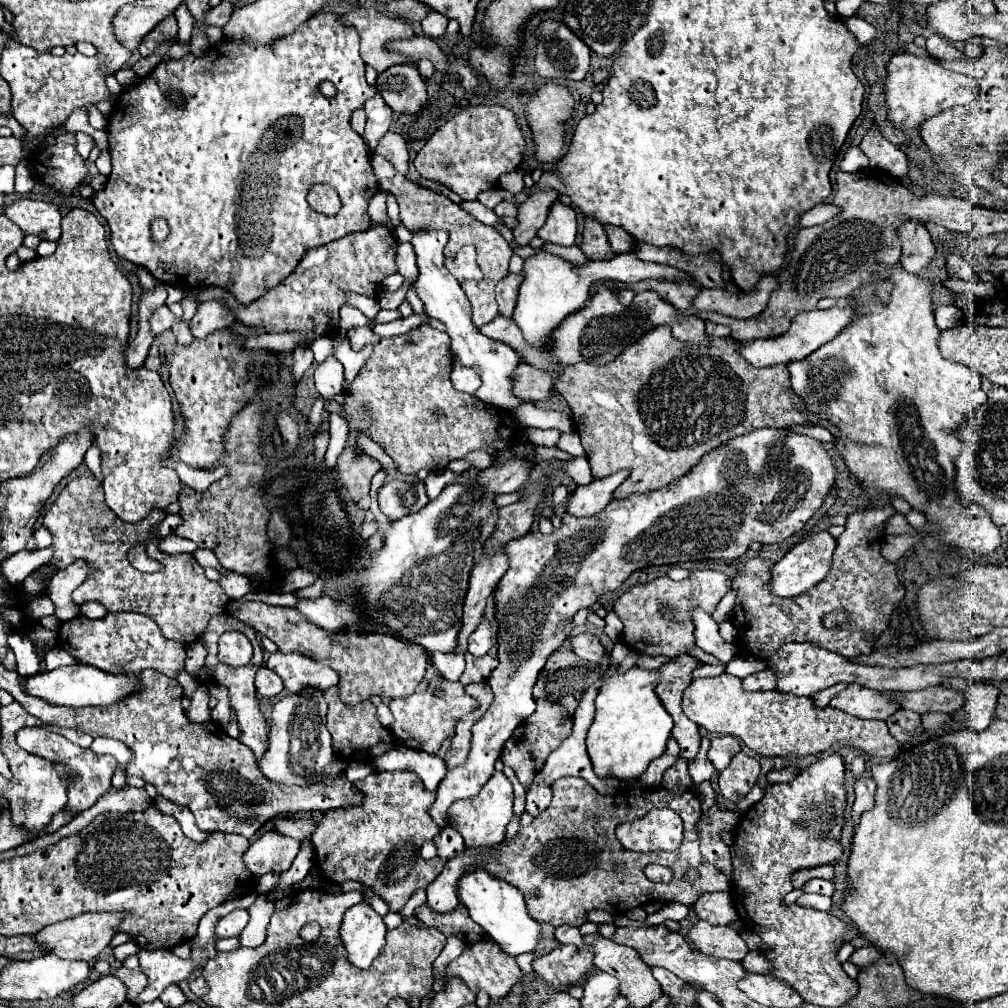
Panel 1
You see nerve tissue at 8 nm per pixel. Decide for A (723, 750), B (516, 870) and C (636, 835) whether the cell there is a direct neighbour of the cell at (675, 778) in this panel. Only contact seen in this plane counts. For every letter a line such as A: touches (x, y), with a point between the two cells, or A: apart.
A: apart
B: touches (675, 792)
C: apart

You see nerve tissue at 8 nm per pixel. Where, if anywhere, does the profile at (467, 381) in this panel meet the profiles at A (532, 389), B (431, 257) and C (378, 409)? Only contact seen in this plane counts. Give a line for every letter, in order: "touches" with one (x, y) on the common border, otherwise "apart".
A: apart
B: touches (471, 366)
C: touches (453, 385)

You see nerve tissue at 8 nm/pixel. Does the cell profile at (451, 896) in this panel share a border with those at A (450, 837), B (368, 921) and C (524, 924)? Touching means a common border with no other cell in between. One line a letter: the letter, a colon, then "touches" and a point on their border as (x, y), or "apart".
A: touches (455, 856)
B: apart
C: touches (457, 888)

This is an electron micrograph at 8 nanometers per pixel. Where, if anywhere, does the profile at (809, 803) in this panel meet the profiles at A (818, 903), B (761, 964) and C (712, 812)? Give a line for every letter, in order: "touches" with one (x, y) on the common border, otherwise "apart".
A: touches (811, 907)
B: touches (767, 961)
C: touches (739, 822)

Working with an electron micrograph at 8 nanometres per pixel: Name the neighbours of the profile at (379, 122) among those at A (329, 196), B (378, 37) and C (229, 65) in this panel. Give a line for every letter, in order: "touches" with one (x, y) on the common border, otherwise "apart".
A: apart
B: apart
C: touches (366, 143)

